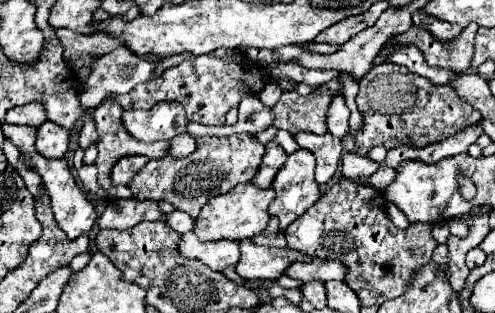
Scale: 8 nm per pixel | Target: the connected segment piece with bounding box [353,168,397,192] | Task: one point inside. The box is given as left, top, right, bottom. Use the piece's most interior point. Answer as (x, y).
(383, 177)

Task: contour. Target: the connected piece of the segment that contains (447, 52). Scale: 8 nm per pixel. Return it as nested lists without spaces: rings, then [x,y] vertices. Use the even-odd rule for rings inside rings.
[[[469,24],[451,44],[439,44],[423,28],[411,26],[407,32],[391,38],[391,48],[417,46],[423,52],[429,66],[451,68],[453,72],[467,72],[473,56],[473,40],[477,28],[477,24]]]

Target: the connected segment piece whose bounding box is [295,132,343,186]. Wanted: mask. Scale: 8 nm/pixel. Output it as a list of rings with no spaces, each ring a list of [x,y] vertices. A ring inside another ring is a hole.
[[[299,132],[295,134],[295,140],[301,148],[307,148],[315,160],[317,160],[317,168],[315,172],[321,174],[321,180],[319,184],[327,184],[335,172],[337,172],[337,166],[339,166],[339,160],[341,160],[341,142],[339,138],[331,136],[329,132],[323,134],[323,136],[317,136],[317,134],[309,134],[309,132]]]

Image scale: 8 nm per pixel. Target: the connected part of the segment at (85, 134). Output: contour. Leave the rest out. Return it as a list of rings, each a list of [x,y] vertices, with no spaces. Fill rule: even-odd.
[[[87,120],[79,132],[79,146],[85,150],[89,148],[91,144],[97,142],[97,128],[95,128],[95,122],[93,120]]]

